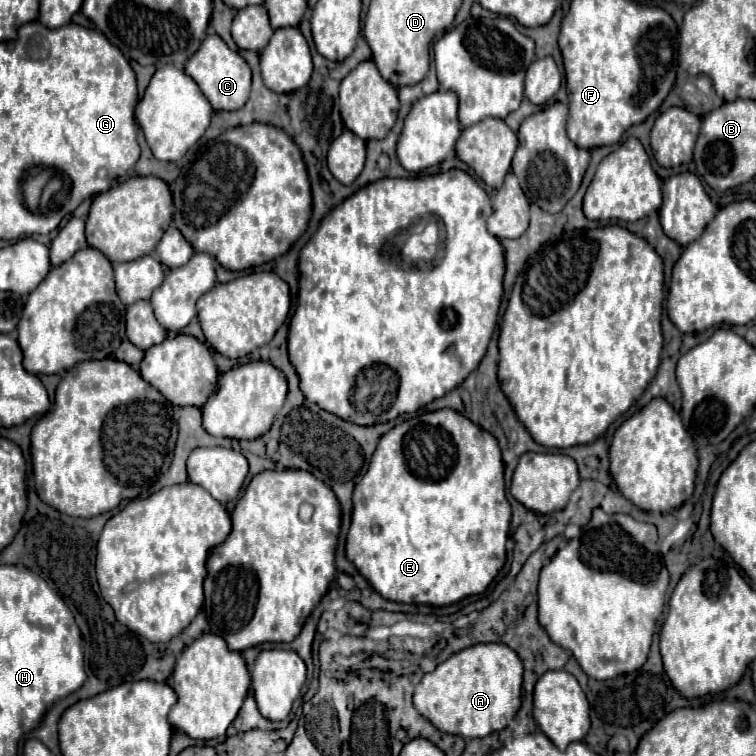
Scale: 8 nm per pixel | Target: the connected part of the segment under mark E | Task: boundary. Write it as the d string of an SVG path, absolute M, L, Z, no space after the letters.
M438 409L432 413L422 413L416 417L410 417L402 423L398 423L394 429L390 429L386 435L382 435L366 475L360 479L360 483L354 489L354 511L352 511L352 525L346 539L346 557L358 567L358 571L370 581L370 585L390 601L400 603L428 603L428 605L450 605L460 601L468 595L478 595L486 591L486 587L492 583L492 579L498 575L506 561L506 539L510 529L510 503L506 499L506 487L504 487L504 465L502 455L496 439L472 423L468 417L460 415L452 409Z

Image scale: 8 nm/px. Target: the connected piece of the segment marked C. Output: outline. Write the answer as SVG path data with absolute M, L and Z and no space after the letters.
M210 33L200 49L188 59L184 71L198 83L214 109L240 109L250 95L250 67L238 51L232 51L216 33Z

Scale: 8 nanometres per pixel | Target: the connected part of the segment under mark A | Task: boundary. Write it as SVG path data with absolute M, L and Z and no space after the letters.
M478 643L454 653L424 675L414 691L414 707L440 731L464 739L500 731L520 709L524 667L514 649L504 643Z

